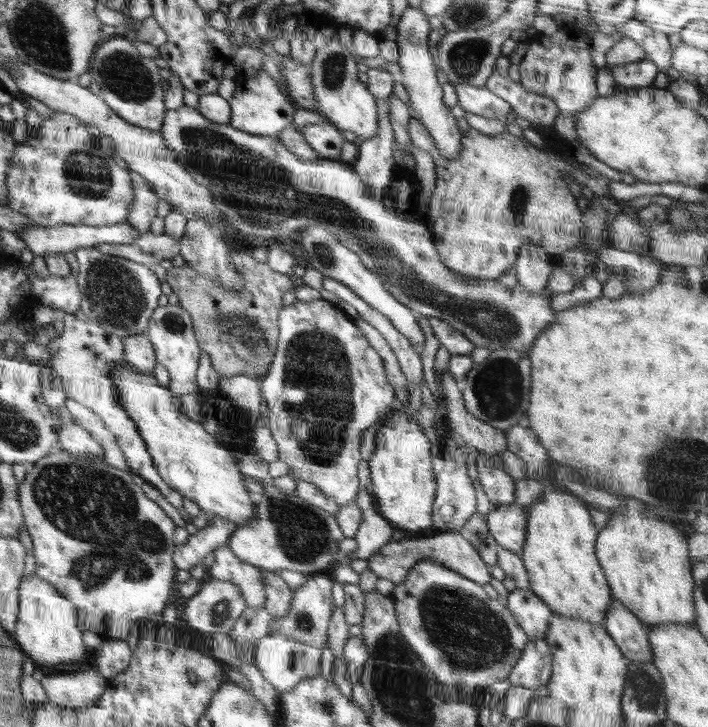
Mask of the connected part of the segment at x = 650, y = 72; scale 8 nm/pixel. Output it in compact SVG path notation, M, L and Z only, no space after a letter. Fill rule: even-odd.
M640 60L624 65L608 66L620 87L648 87L654 82L659 68L650 60Z

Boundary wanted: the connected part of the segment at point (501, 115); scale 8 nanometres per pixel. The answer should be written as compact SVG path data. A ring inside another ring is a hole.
M455 84L457 104L466 113L472 113L489 119L505 121L508 112L513 110L503 98L490 92L485 86L477 87L465 84Z

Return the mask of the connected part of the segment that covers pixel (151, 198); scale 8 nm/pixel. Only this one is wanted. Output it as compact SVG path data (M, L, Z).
M129 171L132 182L134 199L129 206L129 213L126 222L139 233L145 233L151 227L152 221L156 218L159 199L153 192L150 183L134 171Z

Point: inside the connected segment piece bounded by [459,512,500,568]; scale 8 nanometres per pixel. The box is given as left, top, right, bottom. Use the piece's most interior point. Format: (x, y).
(475, 530)

